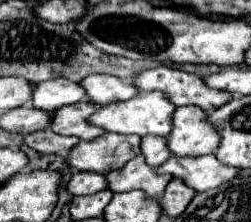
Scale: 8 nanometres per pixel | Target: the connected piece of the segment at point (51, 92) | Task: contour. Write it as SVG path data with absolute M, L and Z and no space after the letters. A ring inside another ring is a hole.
M43 81L33 91L33 107L53 113L53 109L59 109L61 105L73 105L85 99L85 93L81 93L81 85L75 81Z

